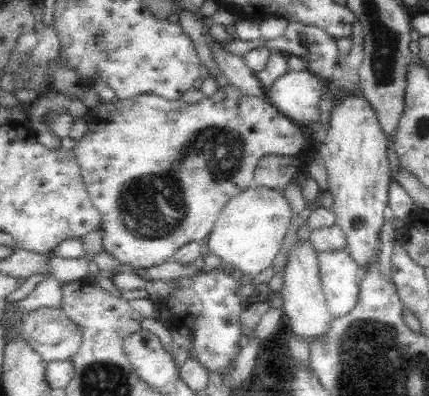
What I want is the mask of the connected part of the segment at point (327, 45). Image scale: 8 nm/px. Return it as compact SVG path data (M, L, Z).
M291 22L289 29L279 39L264 41L272 51L292 54L302 58L307 69L320 76L323 82L336 78L339 73L336 39L330 38L326 32L316 25Z

